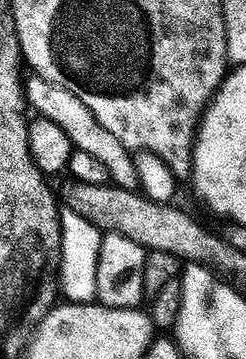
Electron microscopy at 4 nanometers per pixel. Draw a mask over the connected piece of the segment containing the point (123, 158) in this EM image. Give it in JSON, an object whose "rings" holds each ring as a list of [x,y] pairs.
{"rings":[[[38,76],[31,77],[26,81],[26,101],[28,105],[38,111],[37,114],[45,120],[55,122],[63,134],[67,134],[67,138],[73,144],[74,149],[83,154],[91,154],[91,158],[103,162],[103,166],[107,166],[110,181],[116,187],[127,190],[128,192],[137,192],[141,188],[139,174],[136,172],[136,162],[131,155],[130,149],[123,146],[123,142],[119,142],[119,138],[115,138],[115,134],[111,134],[111,130],[107,130],[101,122],[88,110],[83,102],[79,101],[70,91],[65,88],[55,87],[54,84],[47,83]]]}

